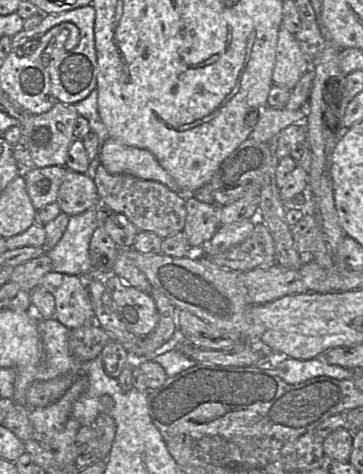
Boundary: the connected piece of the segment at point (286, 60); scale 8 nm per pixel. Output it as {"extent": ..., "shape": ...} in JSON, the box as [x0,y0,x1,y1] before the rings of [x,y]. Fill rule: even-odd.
{"extent":[272,26,311,90],"shape":[[[281,26],[278,31],[276,60],[272,73],[273,84],[291,90],[311,67],[293,34]]]}

